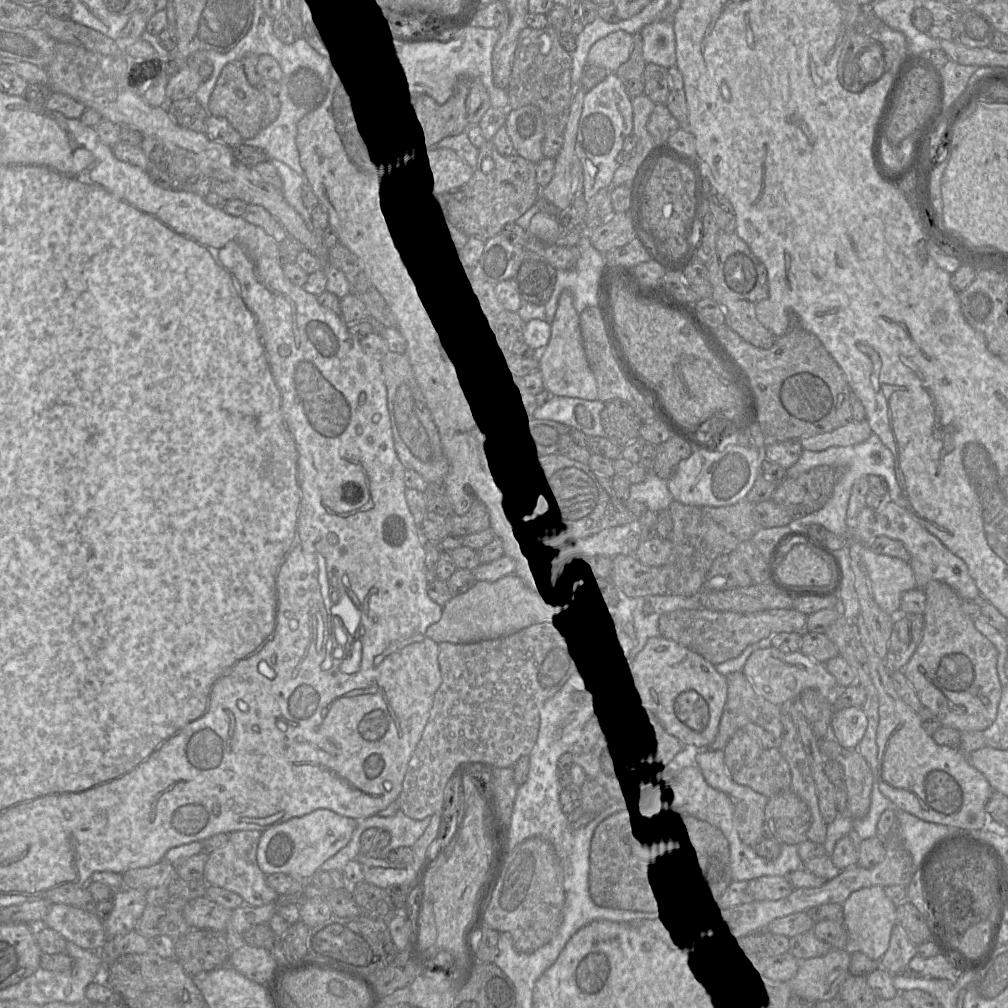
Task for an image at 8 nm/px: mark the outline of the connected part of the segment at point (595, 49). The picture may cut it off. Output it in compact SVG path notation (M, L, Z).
M618 30L596 41L587 56L587 65L599 66L610 73L626 63L634 46L632 34Z

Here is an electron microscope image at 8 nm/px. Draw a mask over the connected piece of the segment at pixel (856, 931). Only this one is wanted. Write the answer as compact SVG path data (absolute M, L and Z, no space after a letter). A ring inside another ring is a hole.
M872 886L853 892L842 904L842 922L846 928L849 949L858 950L879 961L889 946L891 932L896 924L896 905L885 894L885 888Z

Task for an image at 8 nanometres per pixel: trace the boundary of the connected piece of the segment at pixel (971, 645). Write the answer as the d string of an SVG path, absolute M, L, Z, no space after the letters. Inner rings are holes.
M931 581L924 588L926 608L921 641L903 673L914 689L923 707L928 708L941 722L960 732L982 731L995 720L1001 698L1002 685L997 672L998 651L991 641L981 634L961 608L962 599L953 588L941 581Z

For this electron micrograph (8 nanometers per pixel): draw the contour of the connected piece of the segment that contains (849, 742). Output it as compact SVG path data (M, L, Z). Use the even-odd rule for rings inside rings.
M861 707L844 708L833 713L831 736L841 747L857 749L867 725L867 716Z

